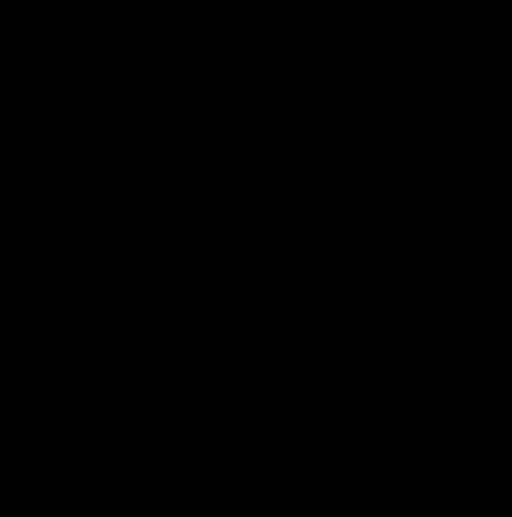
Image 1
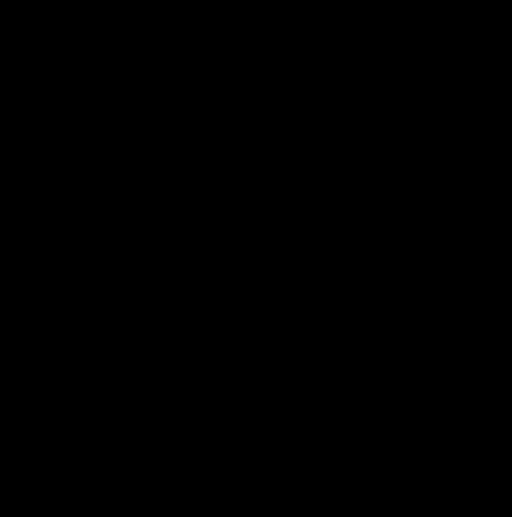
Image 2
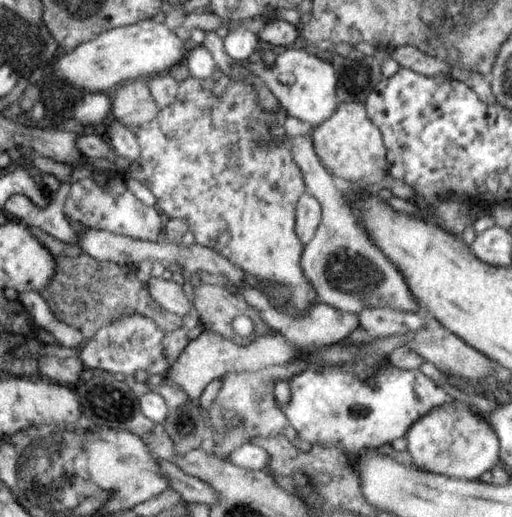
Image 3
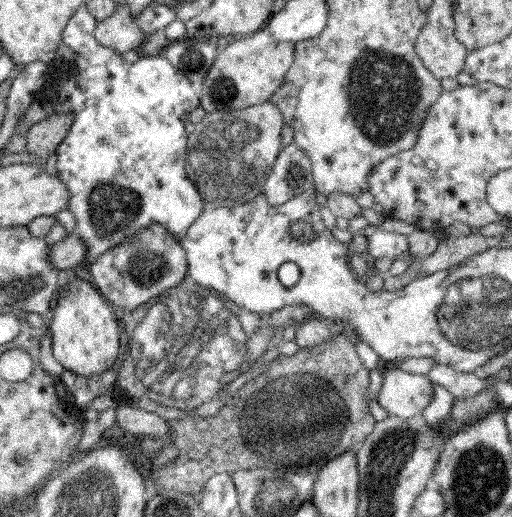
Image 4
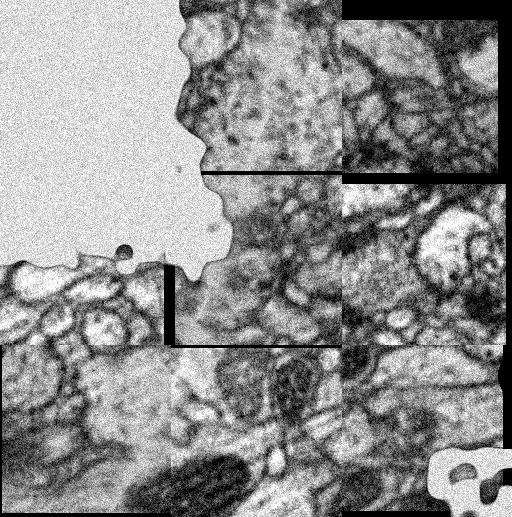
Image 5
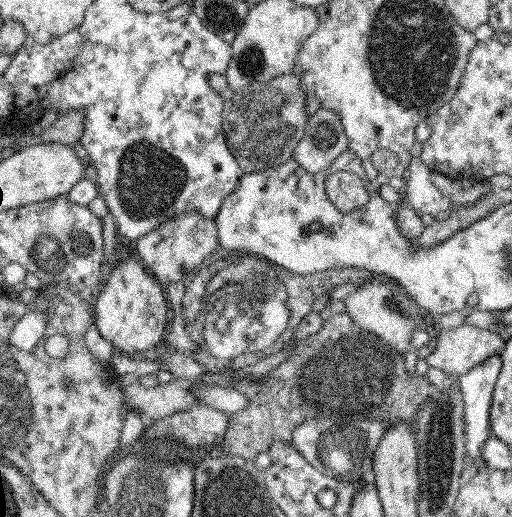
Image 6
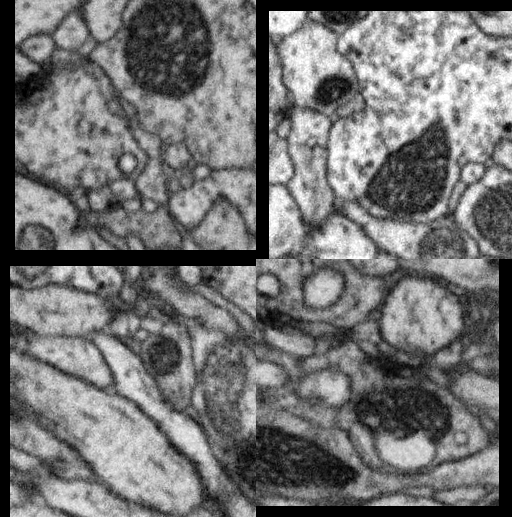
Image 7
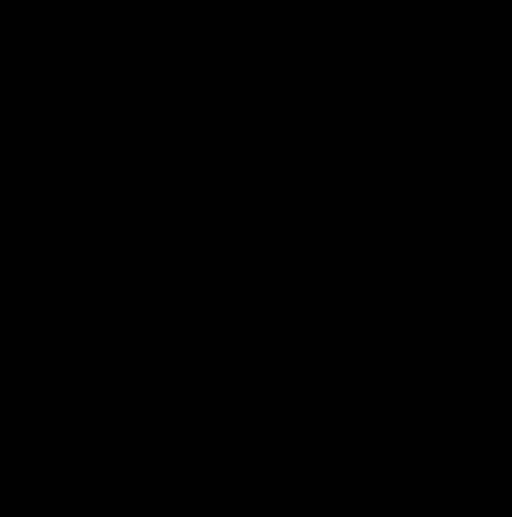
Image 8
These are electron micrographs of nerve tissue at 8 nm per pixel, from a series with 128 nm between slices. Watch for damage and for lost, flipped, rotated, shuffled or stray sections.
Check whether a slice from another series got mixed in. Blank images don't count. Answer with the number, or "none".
none

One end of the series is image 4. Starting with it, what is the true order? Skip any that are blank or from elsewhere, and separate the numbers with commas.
4, 6, 7, 5, 3

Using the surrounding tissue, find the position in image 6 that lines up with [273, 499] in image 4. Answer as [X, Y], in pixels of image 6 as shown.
[331, 456]

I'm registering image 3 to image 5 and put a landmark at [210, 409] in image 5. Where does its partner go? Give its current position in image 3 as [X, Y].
[256, 455]

